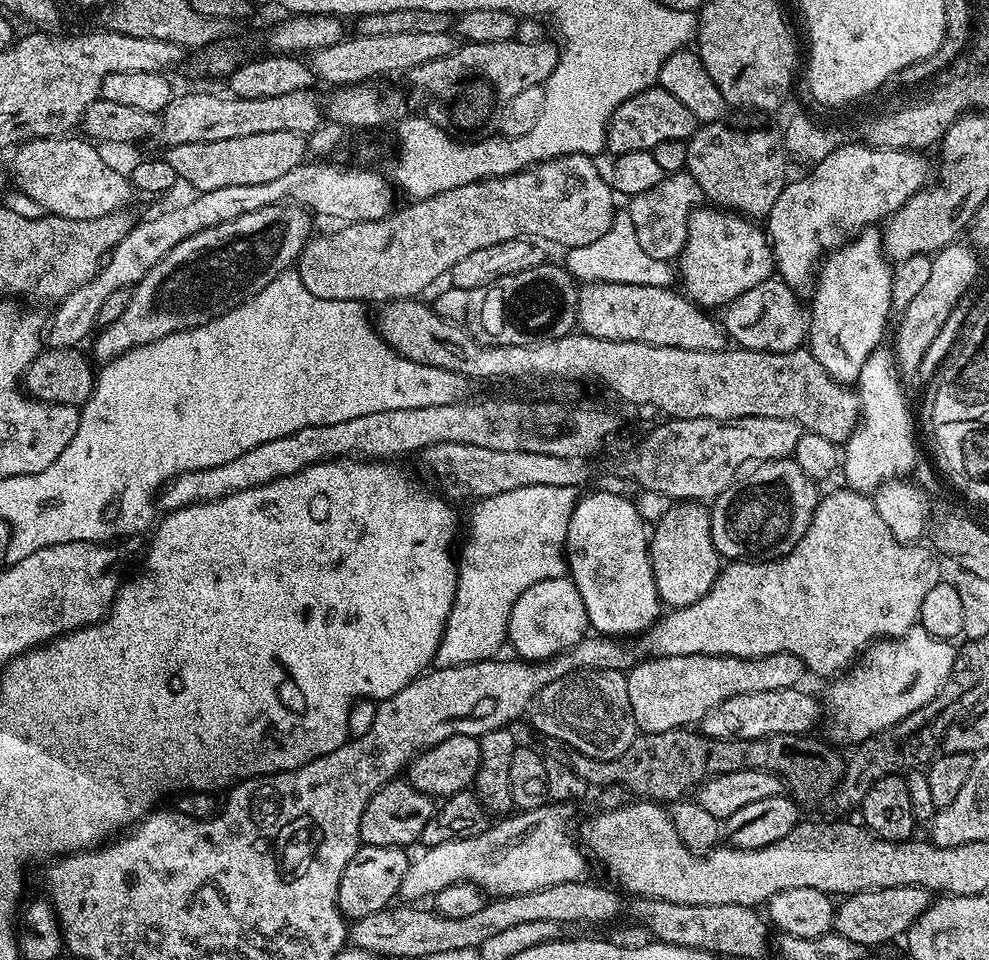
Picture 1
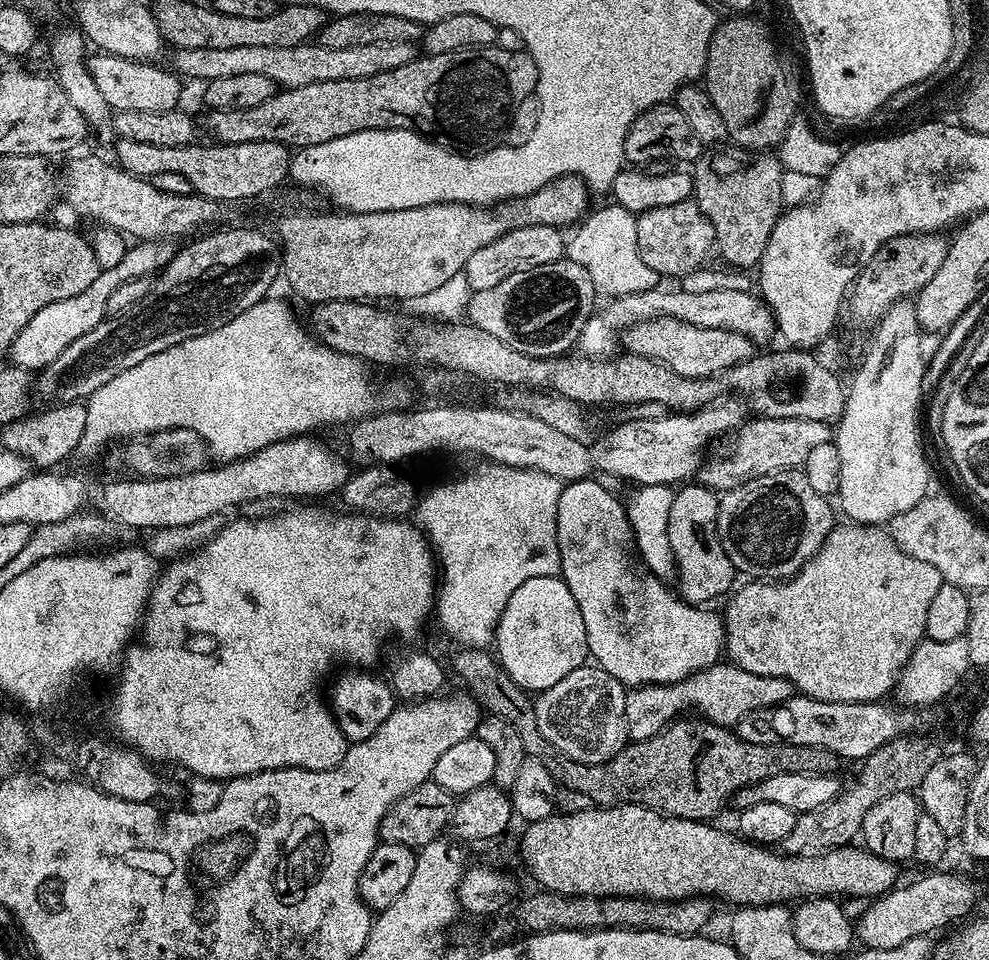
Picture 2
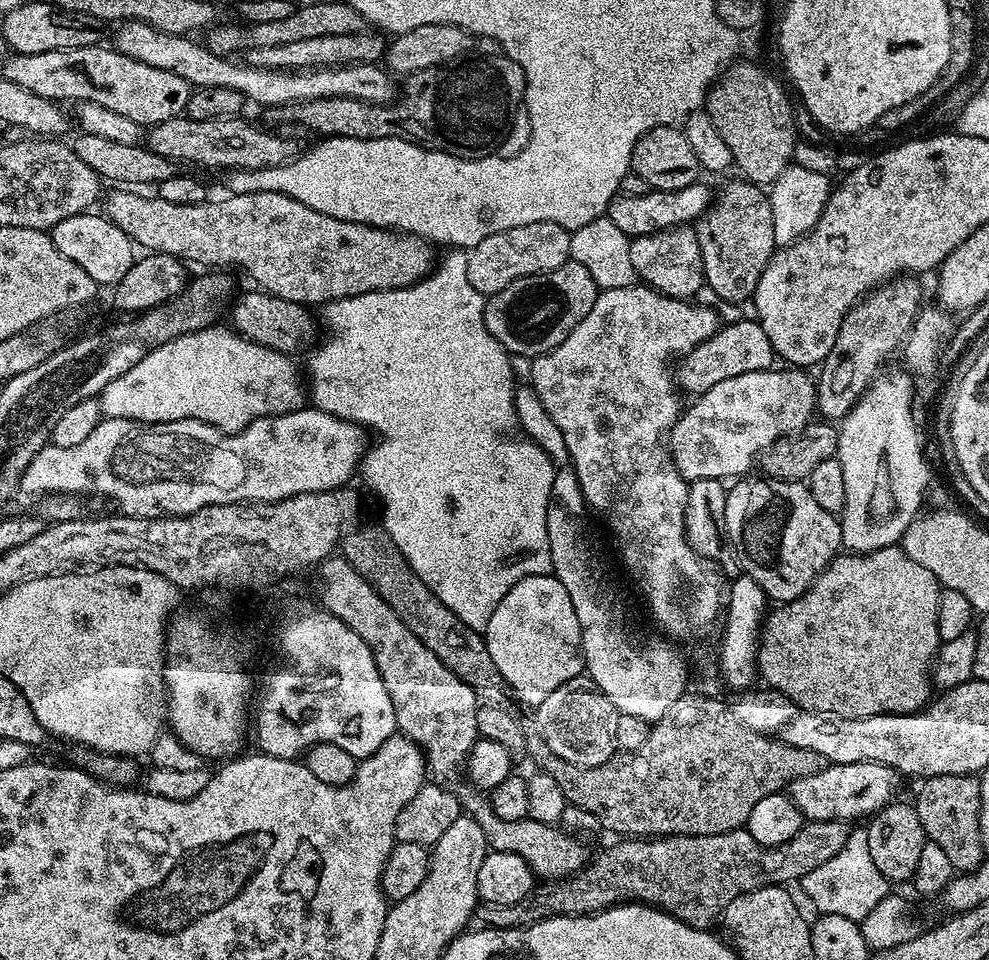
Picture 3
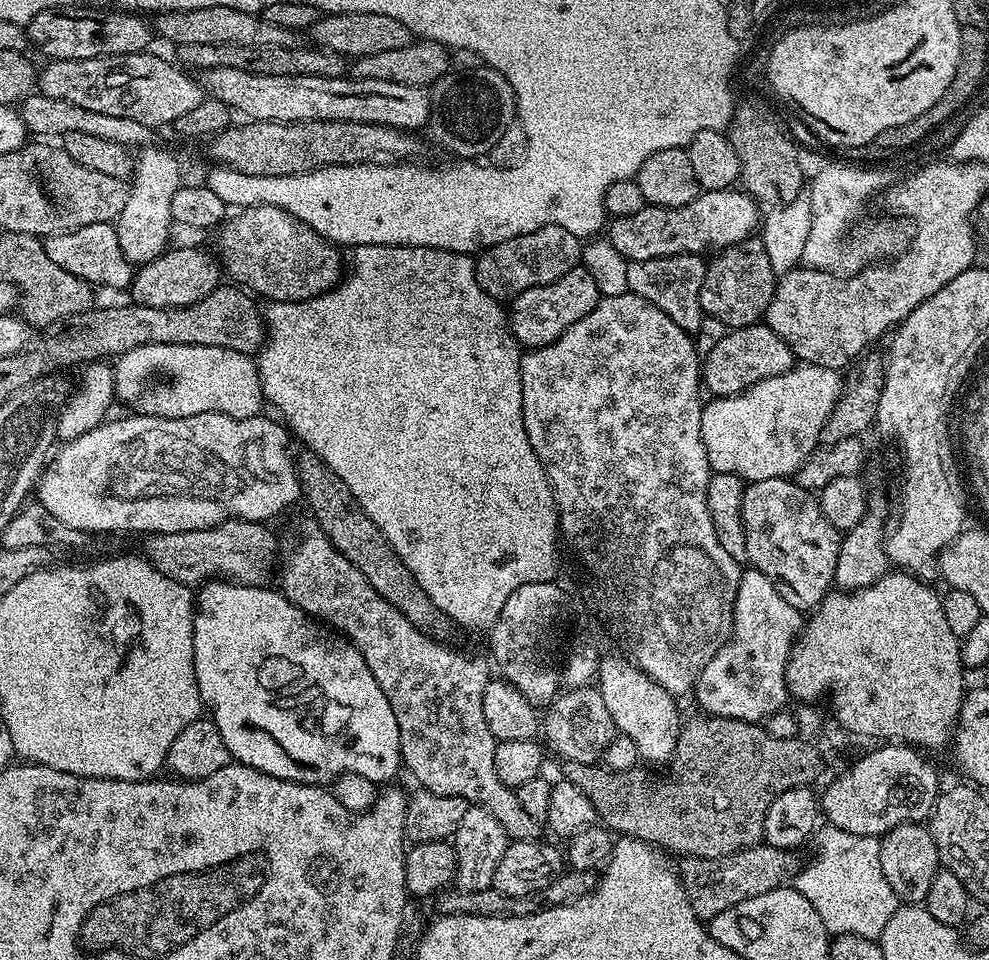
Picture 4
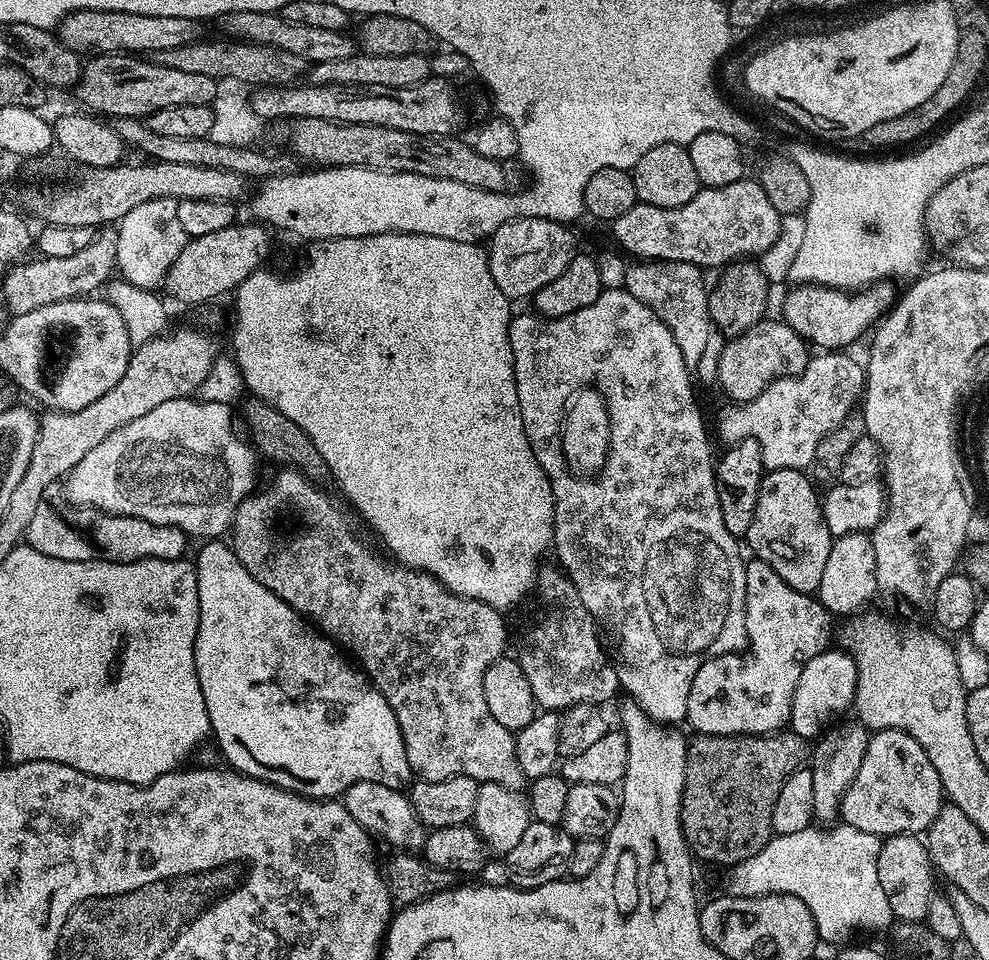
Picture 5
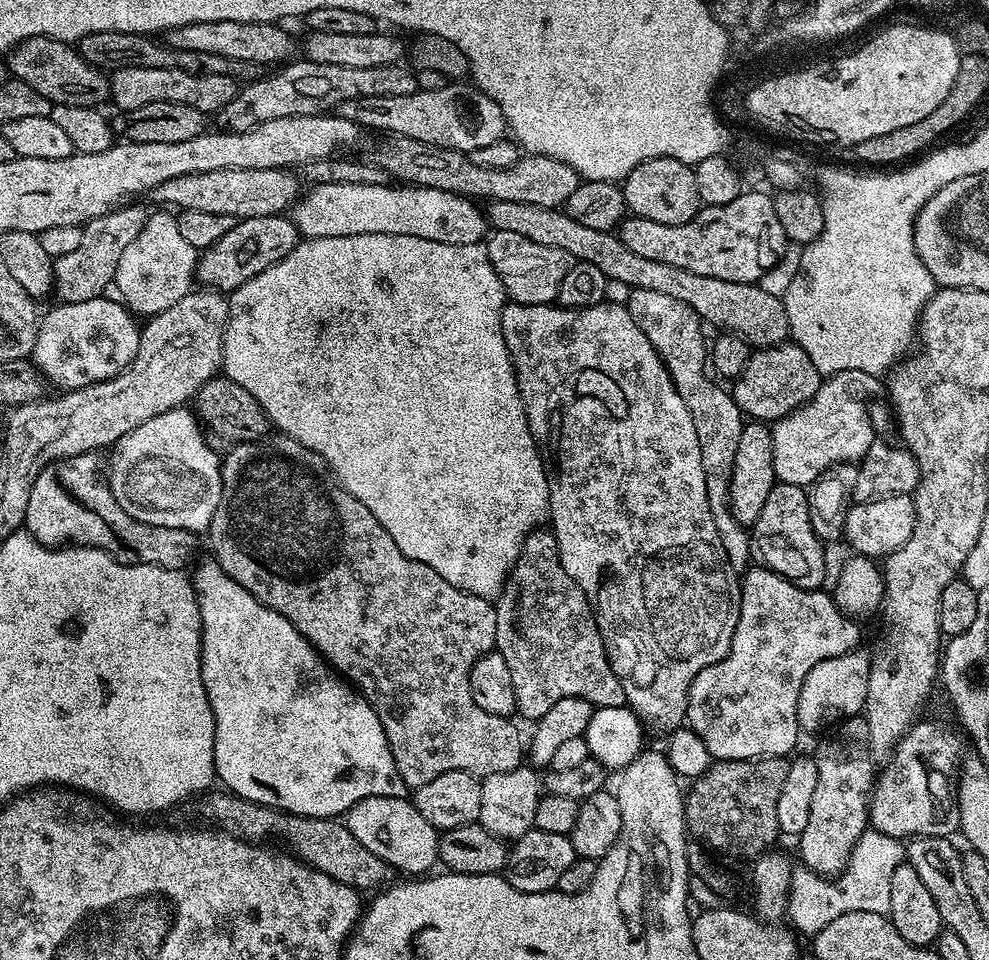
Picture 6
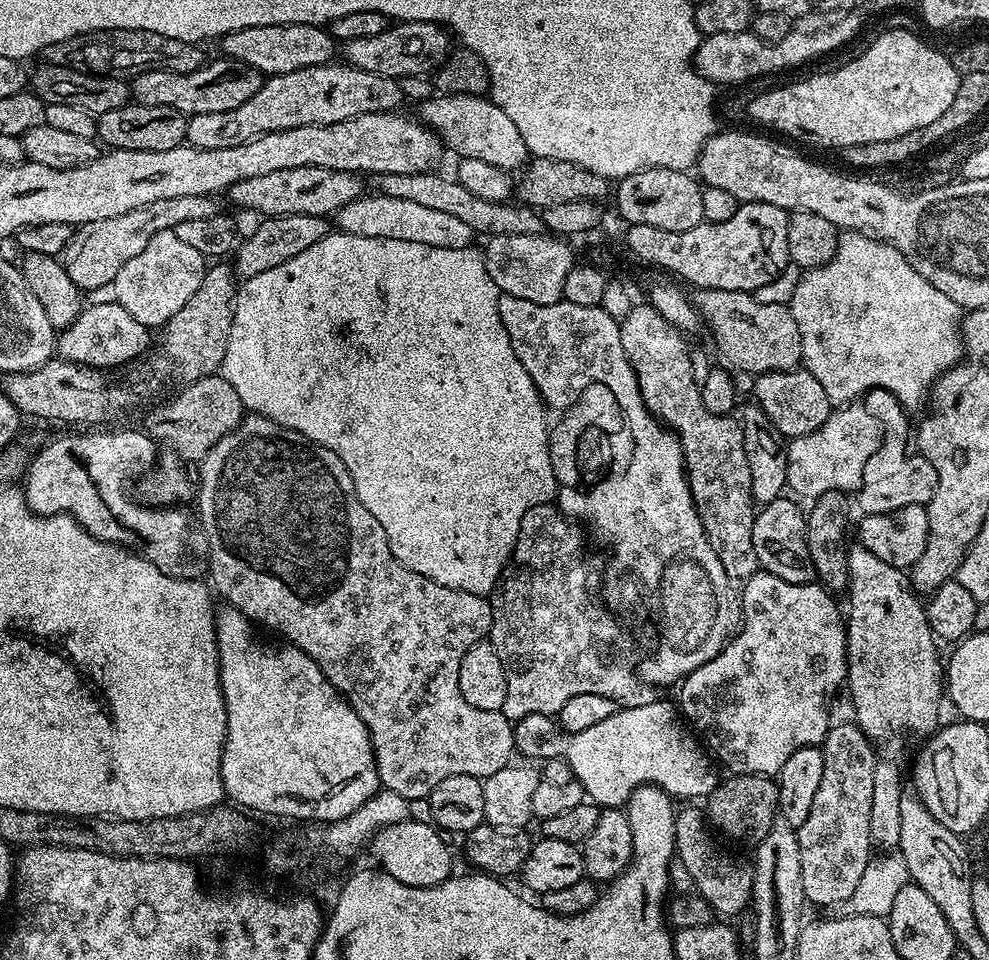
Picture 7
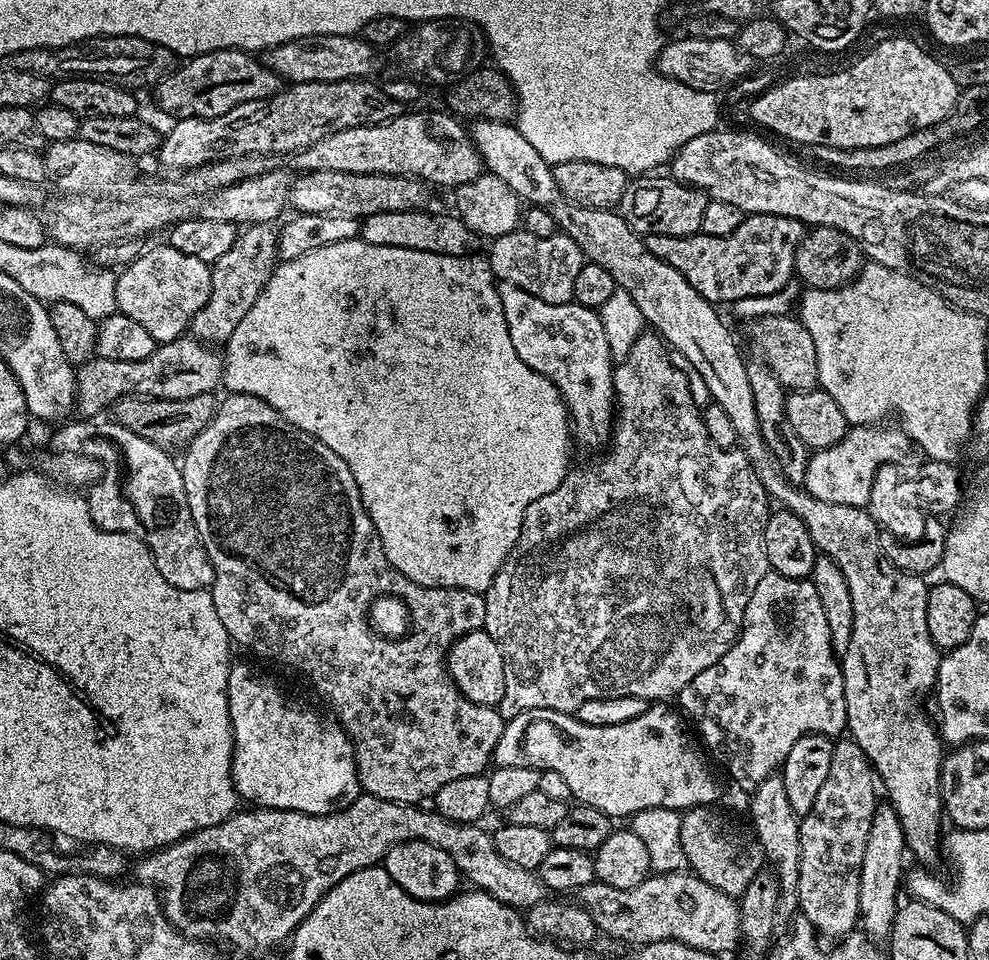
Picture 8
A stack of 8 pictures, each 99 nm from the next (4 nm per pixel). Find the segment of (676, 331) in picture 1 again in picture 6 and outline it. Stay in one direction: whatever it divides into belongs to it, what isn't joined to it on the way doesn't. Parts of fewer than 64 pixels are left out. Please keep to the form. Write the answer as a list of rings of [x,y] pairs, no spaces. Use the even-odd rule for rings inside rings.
[[[795,342],[777,344],[775,348],[762,348],[749,355],[742,374],[735,377],[730,391],[734,402],[745,417],[756,422],[775,422],[793,412],[809,400],[820,388],[820,371],[810,362],[810,354]]]

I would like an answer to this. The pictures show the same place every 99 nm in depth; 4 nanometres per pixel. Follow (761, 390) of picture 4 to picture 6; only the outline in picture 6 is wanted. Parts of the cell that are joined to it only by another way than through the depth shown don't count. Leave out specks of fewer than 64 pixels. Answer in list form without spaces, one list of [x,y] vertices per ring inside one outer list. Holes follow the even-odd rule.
[[[846,370],[827,377],[820,388],[799,408],[771,425],[774,442],[774,470],[781,484],[807,486],[816,481],[832,464],[859,462],[873,447],[872,424],[858,401],[852,400],[852,388],[870,384],[862,370]]]

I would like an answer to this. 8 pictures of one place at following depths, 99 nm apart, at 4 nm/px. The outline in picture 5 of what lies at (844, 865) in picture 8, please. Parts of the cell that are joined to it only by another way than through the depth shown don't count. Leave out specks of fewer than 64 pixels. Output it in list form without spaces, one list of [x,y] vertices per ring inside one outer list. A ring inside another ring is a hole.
[[[859,722],[842,723],[829,727],[815,741],[814,751],[810,756],[810,771],[814,782],[812,814],[817,821],[832,820],[835,816],[837,819],[841,815],[844,796],[856,782],[856,775],[862,766],[862,758],[866,758],[866,750],[870,743],[869,729],[865,728],[863,724]]]

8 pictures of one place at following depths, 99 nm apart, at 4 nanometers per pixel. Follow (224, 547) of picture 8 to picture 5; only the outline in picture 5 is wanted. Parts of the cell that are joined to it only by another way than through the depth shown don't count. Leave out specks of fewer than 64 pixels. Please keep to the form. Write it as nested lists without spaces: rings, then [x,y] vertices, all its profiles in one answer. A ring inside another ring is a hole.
[[[280,472],[273,478],[272,485],[265,492],[259,492],[246,497],[236,507],[236,512],[232,515],[230,547],[236,553],[238,562],[259,584],[266,586],[266,590],[270,590],[270,594],[282,598],[282,602],[289,604],[309,625],[315,626],[341,649],[349,648],[356,655],[357,661],[355,660],[355,663],[362,669],[363,675],[367,677],[373,688],[378,689],[382,698],[386,698],[390,710],[394,710],[394,718],[398,722],[398,730],[402,734],[408,765],[412,767],[413,773],[420,780],[429,780],[430,782],[442,782],[451,776],[463,776],[475,780],[480,786],[489,782],[507,781],[507,776],[519,777],[521,770],[520,765],[516,762],[516,736],[498,722],[494,722],[494,718],[486,706],[486,694],[482,694],[482,682],[486,678],[486,670],[490,670],[492,663],[505,655],[504,643],[508,640],[508,632],[504,629],[504,616],[499,611],[488,608],[485,604],[478,604],[474,600],[461,600],[460,597],[451,594],[442,587],[433,576],[427,576],[424,572],[412,571],[391,559],[388,559],[389,561],[383,560],[374,549],[367,548],[356,537],[351,522],[332,505],[331,498],[326,493],[319,492],[310,481],[303,480],[302,477],[295,476],[292,472]]]

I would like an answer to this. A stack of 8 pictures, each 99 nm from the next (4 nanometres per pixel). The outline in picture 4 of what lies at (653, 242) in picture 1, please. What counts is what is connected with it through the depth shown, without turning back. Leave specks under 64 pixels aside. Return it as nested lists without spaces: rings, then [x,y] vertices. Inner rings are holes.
[[[696,254],[664,256],[660,260],[632,262],[626,270],[627,291],[646,298],[654,306],[658,306],[658,310],[674,318],[674,322],[678,322],[678,326],[682,326],[684,332],[696,334],[702,319],[700,291],[704,281],[705,267],[705,261]]]

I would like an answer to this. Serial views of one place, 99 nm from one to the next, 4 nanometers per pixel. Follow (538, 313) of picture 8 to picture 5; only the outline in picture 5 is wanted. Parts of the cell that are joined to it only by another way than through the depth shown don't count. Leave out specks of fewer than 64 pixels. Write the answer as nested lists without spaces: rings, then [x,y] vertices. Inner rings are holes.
[[[623,287],[601,291],[593,304],[561,320],[541,322],[532,316],[511,317],[509,344],[513,352],[514,382],[525,437],[552,487],[554,554],[556,552],[560,559],[558,564],[564,575],[578,590],[582,606],[586,606],[596,621],[596,627],[602,633],[602,647],[616,670],[623,691],[632,695],[629,697],[651,720],[665,726],[679,725],[679,720],[683,721],[688,715],[690,686],[700,667],[720,656],[743,653],[748,646],[746,560],[740,557],[737,537],[732,536],[730,530],[726,530],[726,522],[722,522],[712,446],[704,429],[704,418],[696,405],[696,392],[692,389],[692,376],[688,373],[691,372],[690,366],[682,358],[682,350],[678,350],[668,327]]]

